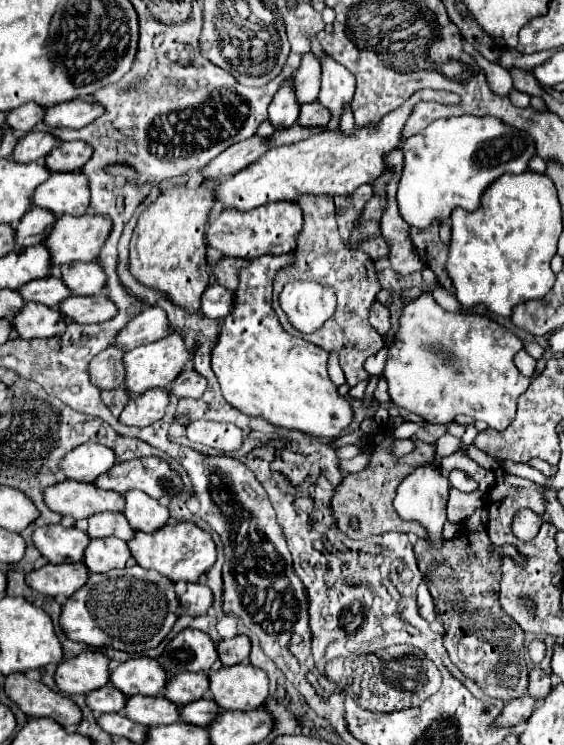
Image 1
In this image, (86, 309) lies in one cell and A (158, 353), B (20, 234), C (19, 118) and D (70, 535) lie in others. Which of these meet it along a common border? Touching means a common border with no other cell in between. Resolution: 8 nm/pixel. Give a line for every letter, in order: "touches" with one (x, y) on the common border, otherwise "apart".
A: apart
B: apart
C: apart
D: apart

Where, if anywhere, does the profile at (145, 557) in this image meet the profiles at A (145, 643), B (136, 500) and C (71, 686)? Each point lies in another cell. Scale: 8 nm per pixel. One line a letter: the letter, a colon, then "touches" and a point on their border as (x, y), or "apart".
A: touches (154, 570)
B: touches (154, 530)
C: apart

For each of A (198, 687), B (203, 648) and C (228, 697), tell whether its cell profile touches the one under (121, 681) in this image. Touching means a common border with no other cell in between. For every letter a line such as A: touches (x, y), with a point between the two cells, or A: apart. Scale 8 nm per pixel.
A: touches (165, 685)
B: touches (165, 671)
C: apart

